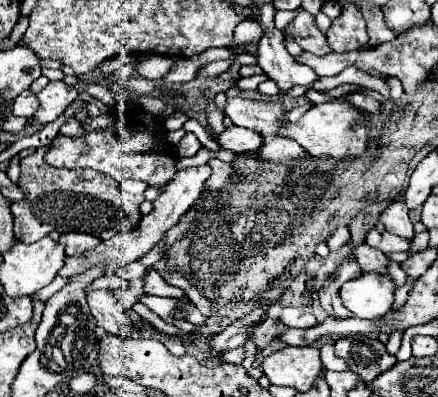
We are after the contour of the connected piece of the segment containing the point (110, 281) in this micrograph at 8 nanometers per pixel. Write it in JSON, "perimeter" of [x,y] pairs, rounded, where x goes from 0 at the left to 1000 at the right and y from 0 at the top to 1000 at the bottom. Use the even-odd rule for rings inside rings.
{"perimeter":[[[263,693],[256,695],[233,695],[221,703],[217,703],[199,725],[196,725],[196,741],[212,730],[226,730],[226,728],[242,728],[242,725],[290,725],[292,710],[283,703],[276,703]]]}

